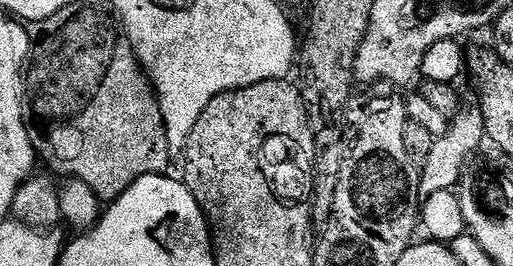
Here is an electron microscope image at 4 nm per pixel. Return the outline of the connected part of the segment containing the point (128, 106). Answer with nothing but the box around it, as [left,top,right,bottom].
[37,44,173,201]

